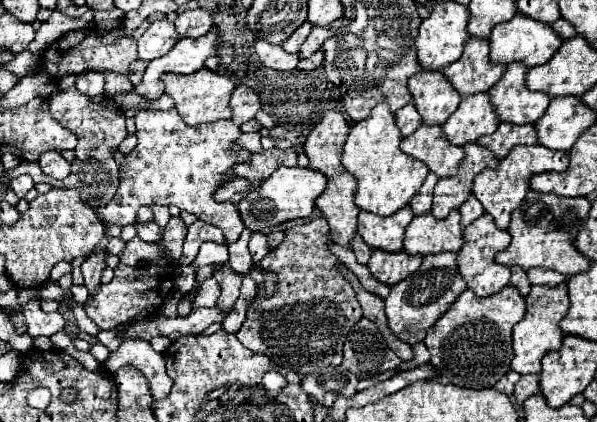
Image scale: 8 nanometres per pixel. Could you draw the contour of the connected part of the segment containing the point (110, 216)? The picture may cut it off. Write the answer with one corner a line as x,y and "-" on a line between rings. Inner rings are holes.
237,87
231,95
231,119
191,127
183,123
177,109
137,113
137,147
125,157
119,169
119,187
115,191
115,197
105,207
97,209
103,225
131,225
137,219
137,209
143,205
177,205
181,211
189,211
197,219
217,225
225,235
225,243
237,241
243,231
239,211
231,201
213,201
213,193
223,185
223,175
235,163
243,163
251,157
249,151
231,151
231,145
241,137
239,125
243,121
251,121
259,107
259,97
251,89

